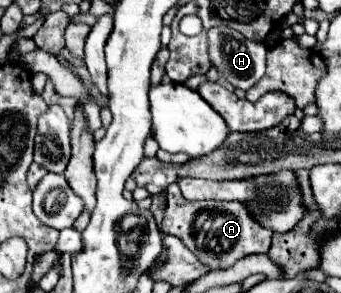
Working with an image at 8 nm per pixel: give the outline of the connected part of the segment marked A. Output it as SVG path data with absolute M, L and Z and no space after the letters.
M176 183L168 189L168 207L164 211L162 233L182 239L182 243L200 259L210 265L210 269L228 269L238 259L254 253L268 253L272 233L270 229L258 225L244 205L238 201L188 201L182 197Z

